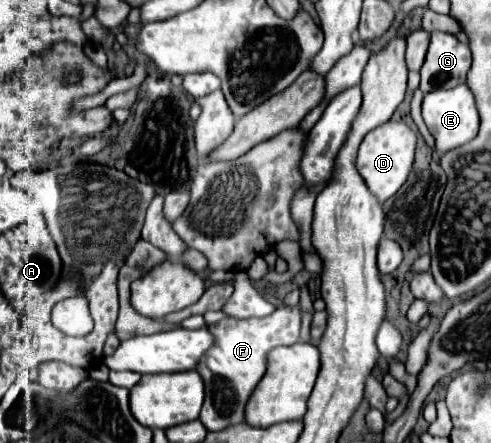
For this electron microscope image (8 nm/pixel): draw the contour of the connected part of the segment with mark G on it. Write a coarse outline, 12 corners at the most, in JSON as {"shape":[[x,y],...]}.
{"shape":[[433,30],[419,90],[463,84],[471,68],[469,46]]}

